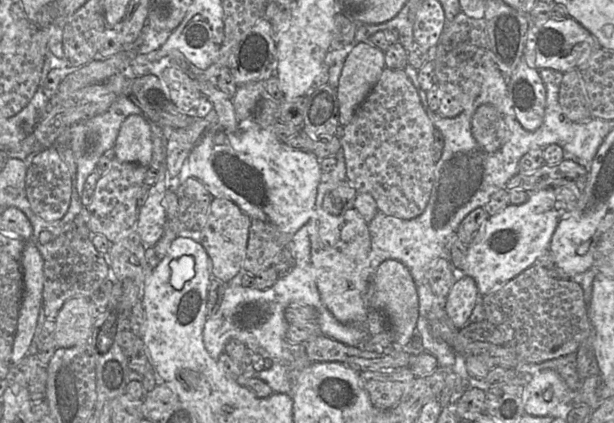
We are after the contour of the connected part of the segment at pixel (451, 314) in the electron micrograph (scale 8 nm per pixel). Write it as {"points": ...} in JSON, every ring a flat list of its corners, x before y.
{"points":[[460,276,445,298,445,311,455,327,461,329,469,323,471,313,480,295,476,282,469,276]]}

